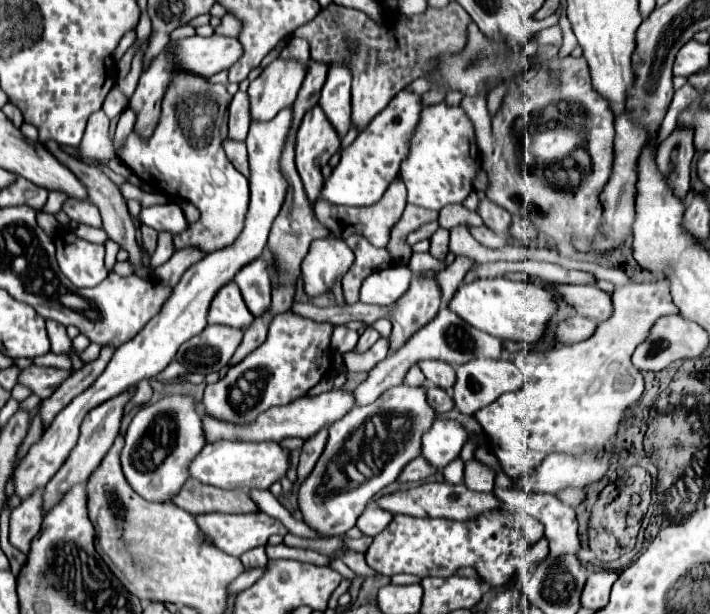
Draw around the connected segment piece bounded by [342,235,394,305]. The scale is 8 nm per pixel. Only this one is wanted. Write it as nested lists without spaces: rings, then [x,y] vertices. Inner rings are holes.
[[[360,235],[348,237],[346,243],[354,251],[354,263],[342,279],[342,289],[344,289],[344,299],[352,305],[358,301],[358,291],[360,291],[362,281],[374,271],[388,269],[394,263],[394,259],[390,257],[390,253],[386,249],[378,249],[378,247],[370,245]]]

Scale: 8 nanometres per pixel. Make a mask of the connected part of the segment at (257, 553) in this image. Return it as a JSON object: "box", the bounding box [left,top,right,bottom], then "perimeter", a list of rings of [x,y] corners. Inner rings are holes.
{"box":[240,547,266,569],"perimeter":[[[258,547],[258,549],[250,549],[246,551],[242,557],[240,557],[244,569],[252,569],[252,567],[264,567],[266,565],[266,553],[264,553],[264,547]]]}

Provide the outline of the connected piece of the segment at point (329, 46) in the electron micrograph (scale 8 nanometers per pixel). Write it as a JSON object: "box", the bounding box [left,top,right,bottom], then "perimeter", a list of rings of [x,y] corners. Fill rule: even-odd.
{"box":[294,1,470,131],"perimeter":[[[450,1],[442,9],[428,7],[424,13],[412,17],[402,17],[398,9],[384,9],[382,23],[372,21],[358,9],[332,3],[294,33],[308,39],[314,61],[326,65],[344,63],[352,71],[352,125],[362,131],[396,93],[430,71],[436,55],[460,51],[466,43],[464,35],[470,23],[470,15],[456,1]],[[350,39],[354,49],[350,49]]]}

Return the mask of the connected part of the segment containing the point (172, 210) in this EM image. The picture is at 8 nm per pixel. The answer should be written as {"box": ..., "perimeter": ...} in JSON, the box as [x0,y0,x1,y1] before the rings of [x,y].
{"box":[140,203,188,235],"perimeter":[[[176,203],[146,207],[140,213],[140,220],[148,227],[156,231],[168,231],[170,235],[180,235],[188,229],[188,221]]]}

